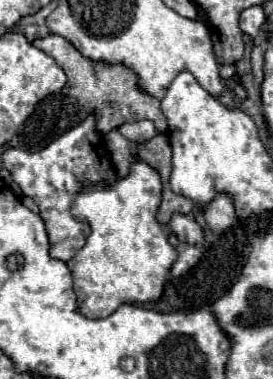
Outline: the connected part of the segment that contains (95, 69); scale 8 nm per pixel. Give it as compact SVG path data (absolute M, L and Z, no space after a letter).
M47 34L45 38L35 38L33 46L49 54L67 74L67 86L63 94L51 94L47 96L35 112L27 118L25 126L21 128L21 146L25 150L41 150L45 144L59 138L65 130L77 126L87 118L87 114L95 114L99 118L99 132L107 134L115 126L121 126L123 120L153 120L157 132L167 132L167 118L161 112L161 102L147 94L137 74L125 66L125 64L107 64L107 62L93 62L85 58L81 52L77 52L71 42L57 34Z

